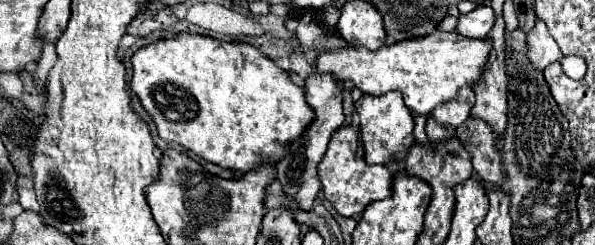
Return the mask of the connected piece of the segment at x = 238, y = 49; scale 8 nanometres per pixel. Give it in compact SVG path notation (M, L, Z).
M179 33L171 39L163 39L163 41L157 41L153 45L147 45L143 49L139 49L135 55L133 55L133 81L131 81L131 91L139 97L141 105L145 107L145 111L151 115L151 119L155 121L157 125L157 131L159 131L159 137L169 141L169 143L177 143L181 147L185 147L187 151L195 153L197 157L203 157L205 161L209 163L215 163L219 167L225 167L225 169L231 169L231 171L239 171L239 173L249 173L249 171L257 171L263 163L277 163L281 161L281 157L289 151L289 145L301 137L301 133L313 123L315 119L315 113L313 109L307 105L305 101L305 89L295 85L289 77L287 71L283 71L275 61L271 61L269 57L265 57L259 49L255 49L253 45L247 45L247 43L227 43L227 41L219 41L219 39L213 39L213 37L205 37L205 35L191 35L191 33Z

